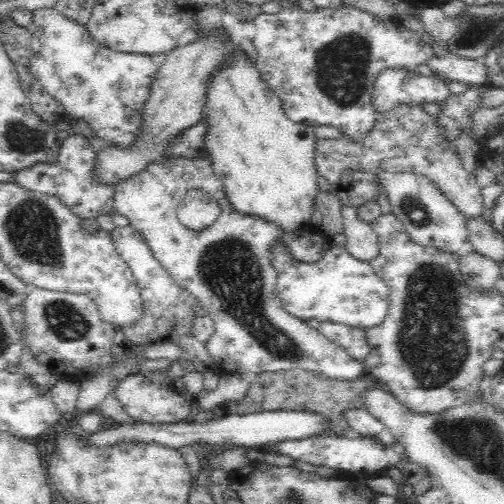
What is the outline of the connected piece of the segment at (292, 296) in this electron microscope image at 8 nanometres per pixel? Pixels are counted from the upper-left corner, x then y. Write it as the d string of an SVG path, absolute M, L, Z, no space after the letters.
M276 239L269 248L269 256L277 274L276 294L289 314L304 321L316 319L320 323L344 324L346 327L364 332L373 330L384 323L389 310L389 288L386 281L376 274L370 263L356 259L344 245L334 244L320 260L314 264L307 264L307 261L301 261L290 253L288 244L284 243L284 240Z

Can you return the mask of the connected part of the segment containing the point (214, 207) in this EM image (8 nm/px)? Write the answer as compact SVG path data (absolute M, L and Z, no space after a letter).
M191 188L178 206L180 222L192 230L209 227L219 215L219 204L208 193Z

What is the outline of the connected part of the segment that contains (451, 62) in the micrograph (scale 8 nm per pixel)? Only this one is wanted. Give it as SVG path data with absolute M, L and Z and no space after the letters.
M449 52L443 57L430 57L426 62L431 70L448 82L456 81L470 87L491 86L484 61L456 56Z

